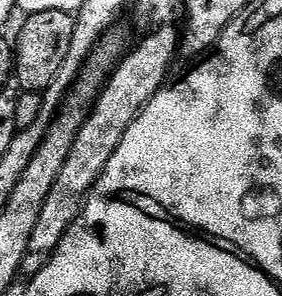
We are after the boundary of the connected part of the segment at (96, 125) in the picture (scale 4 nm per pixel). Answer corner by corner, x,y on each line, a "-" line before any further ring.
170,23
161,24
157,29
143,36
146,38
131,52
129,50
114,67
97,100
91,106
84,127
80,129
80,134
76,135
75,143
72,143
71,154
68,155
68,159
64,159
64,167
60,167
60,175
56,175
56,182
52,183
52,191
48,191
47,202
40,210
36,228
32,231
32,239
28,239
28,251
24,251
24,263
22,264
22,273
27,278
36,276
48,263
48,259
52,259
56,247
60,247
60,239
64,239
68,227
72,227
72,223
82,213
90,191
98,181
98,177
102,174
109,159
115,154
116,147
123,141
128,127
139,116
151,98
158,93
158,90
167,84
168,78
171,76
171,74
169,75
170,64
173,63
174,56
177,58
180,53
180,33
177,28
174,30
172,26
173,24

